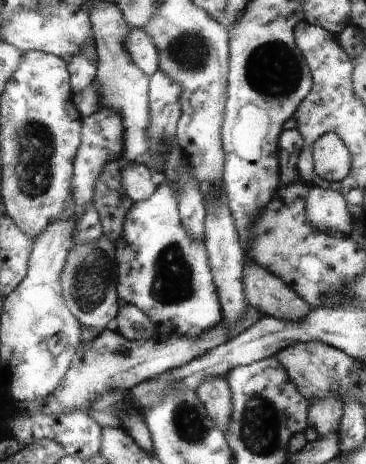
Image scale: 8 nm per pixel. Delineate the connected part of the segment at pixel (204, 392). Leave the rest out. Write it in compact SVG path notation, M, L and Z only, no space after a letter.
M208 378L195 390L196 394L207 407L207 413L215 421L224 434L231 426L231 417L234 414L234 404L230 384L225 378Z

